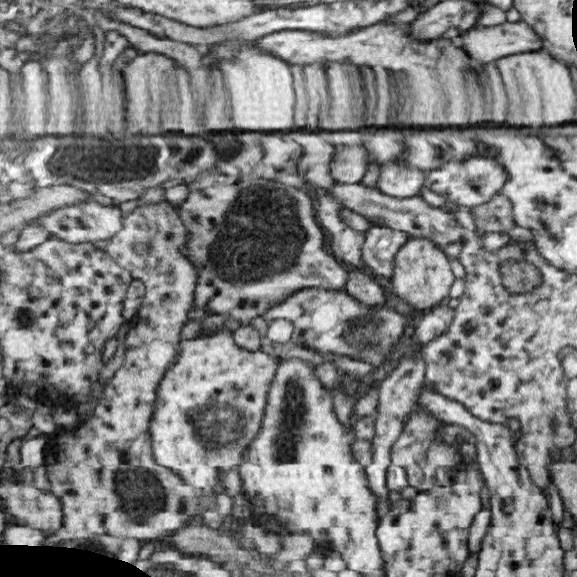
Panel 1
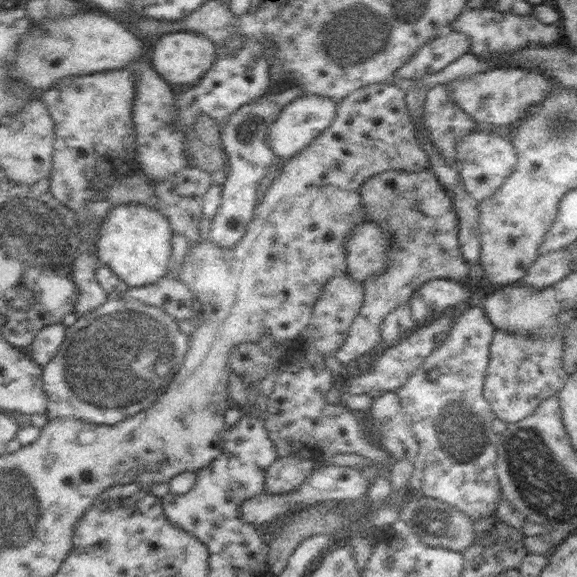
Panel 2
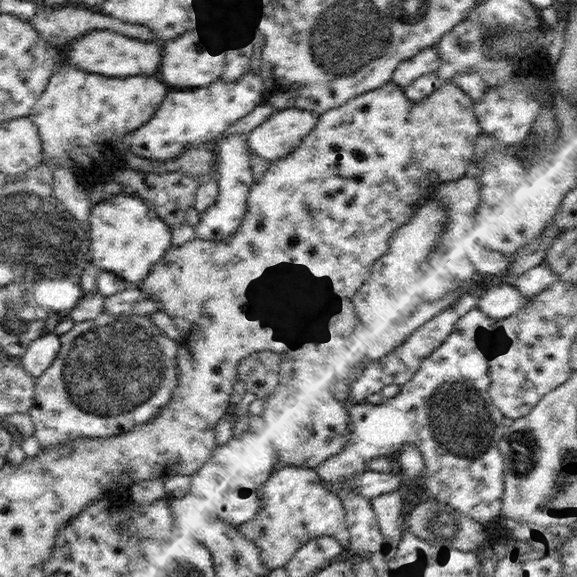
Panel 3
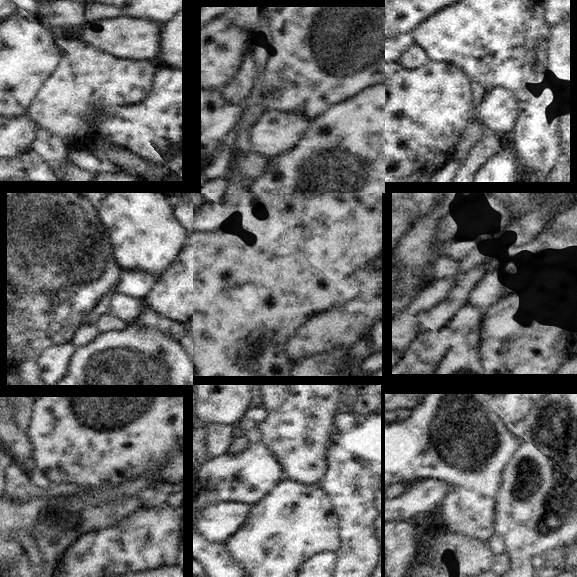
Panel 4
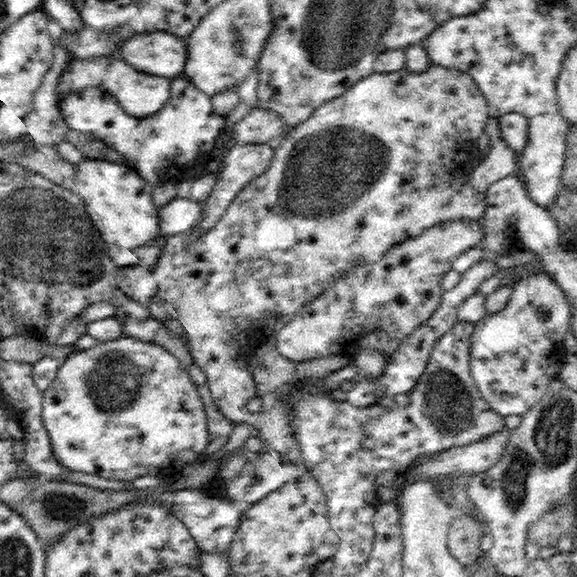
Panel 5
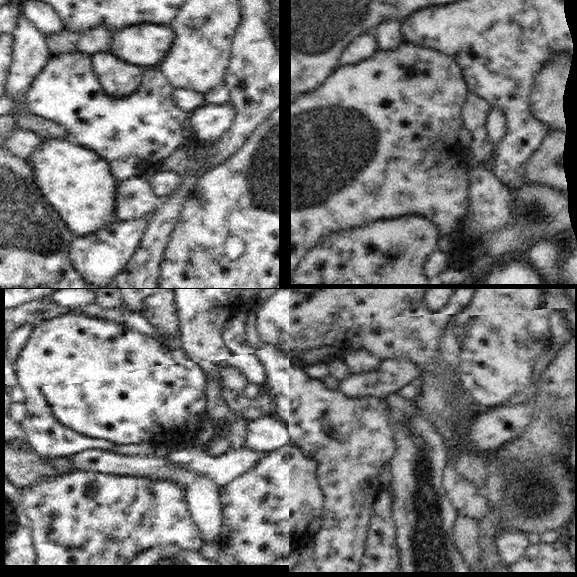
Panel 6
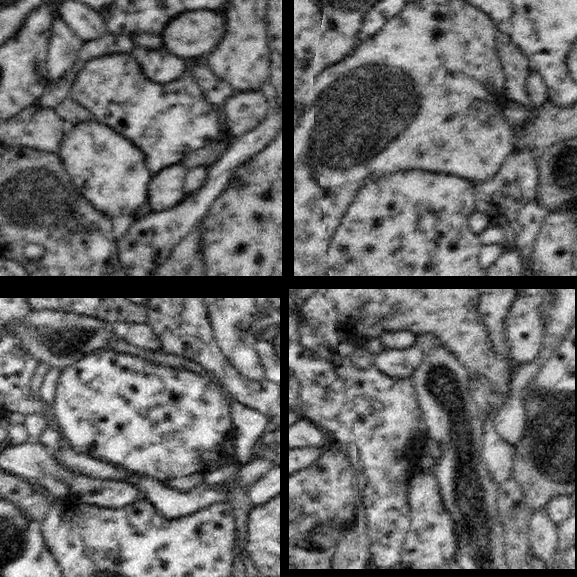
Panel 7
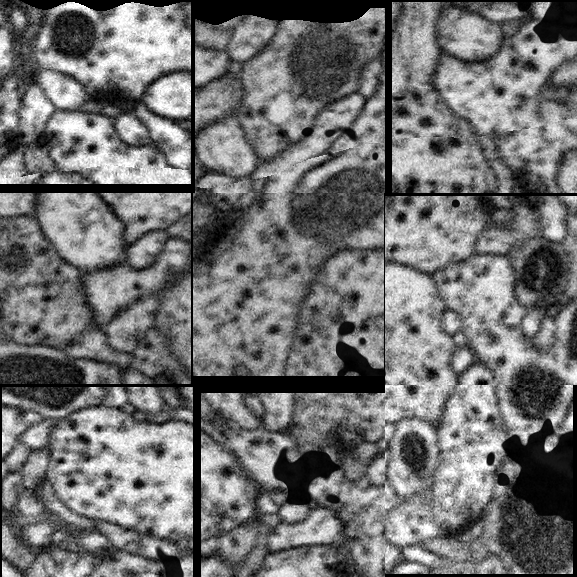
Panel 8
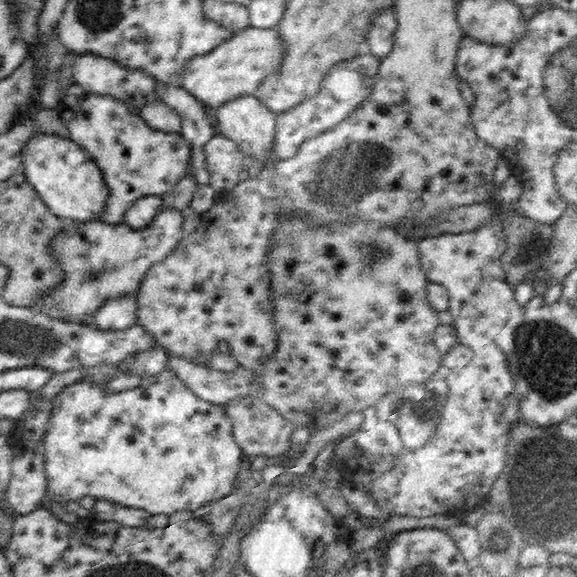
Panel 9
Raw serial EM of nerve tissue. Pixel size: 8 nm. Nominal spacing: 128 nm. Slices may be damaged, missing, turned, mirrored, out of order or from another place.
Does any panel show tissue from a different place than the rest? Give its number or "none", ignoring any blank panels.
1

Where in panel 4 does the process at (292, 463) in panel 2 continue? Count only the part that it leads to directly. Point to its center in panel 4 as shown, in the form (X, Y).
(295, 521)

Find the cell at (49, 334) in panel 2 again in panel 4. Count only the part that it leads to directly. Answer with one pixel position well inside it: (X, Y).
(54, 363)

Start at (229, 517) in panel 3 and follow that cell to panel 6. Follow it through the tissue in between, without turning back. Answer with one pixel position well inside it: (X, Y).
(203, 494)

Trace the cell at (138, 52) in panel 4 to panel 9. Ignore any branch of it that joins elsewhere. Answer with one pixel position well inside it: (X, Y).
(238, 67)

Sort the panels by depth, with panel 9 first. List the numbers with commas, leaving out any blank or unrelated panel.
9, 8, 7, 6, 5, 4, 3, 2

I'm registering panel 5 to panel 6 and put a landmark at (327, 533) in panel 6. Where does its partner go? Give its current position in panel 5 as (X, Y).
(346, 564)

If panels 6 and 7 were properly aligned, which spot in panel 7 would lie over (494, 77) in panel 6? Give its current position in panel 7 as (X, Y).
(530, 29)

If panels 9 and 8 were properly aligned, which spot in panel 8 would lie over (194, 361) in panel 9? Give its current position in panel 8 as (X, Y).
(212, 401)

